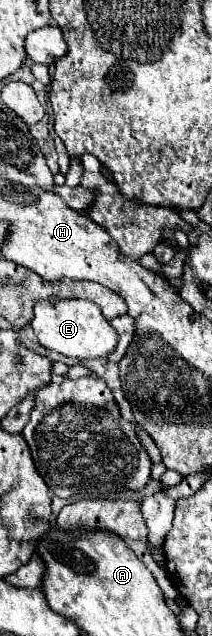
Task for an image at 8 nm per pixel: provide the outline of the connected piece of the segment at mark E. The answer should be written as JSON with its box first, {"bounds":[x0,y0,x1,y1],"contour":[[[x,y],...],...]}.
{"bounds":[30,300,118,360],"contour":[[[38,300],[34,304],[34,318],[30,326],[44,348],[78,360],[104,358],[118,342],[118,334],[102,316],[100,308],[86,300]]]}

